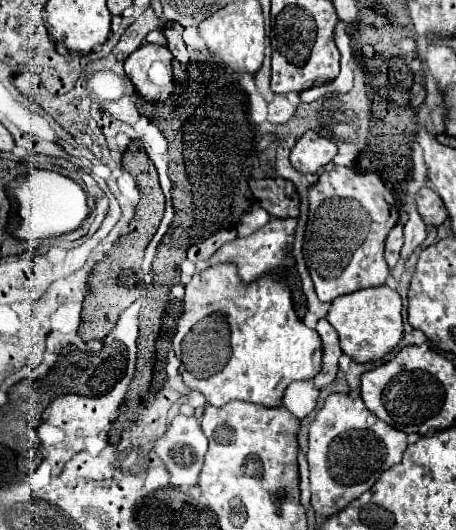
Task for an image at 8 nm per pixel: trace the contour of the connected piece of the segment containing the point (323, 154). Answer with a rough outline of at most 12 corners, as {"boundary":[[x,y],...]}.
{"boundary":[[313,130],[291,150],[291,164],[317,174],[337,154],[337,144]]}

